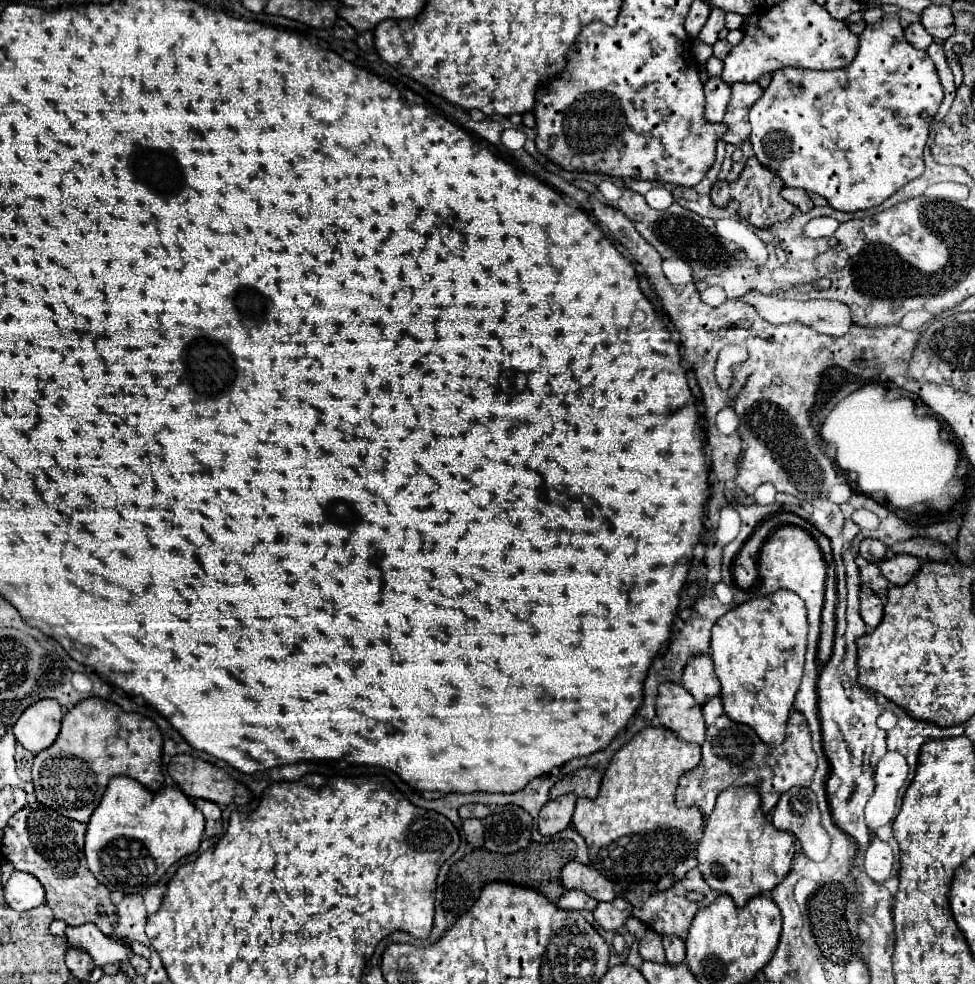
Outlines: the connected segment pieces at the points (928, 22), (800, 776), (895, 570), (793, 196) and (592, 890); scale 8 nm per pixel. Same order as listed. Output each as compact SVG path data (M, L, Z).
M930 4L924 12L922 12L922 26L926 28L928 34L932 34L934 38L946 40L948 36L952 36L954 32L954 18L948 6L938 6L938 4Z
M708 698L708 702L704 704L704 718L706 742L702 744L702 760L696 768L680 778L676 790L678 806L696 804L704 812L704 818L708 818L714 810L716 796L722 790L730 786L756 786L762 794L762 810L770 812L776 806L778 798L792 786L810 786L812 774L816 772L816 754L812 750L808 724L798 710L792 712L786 738L780 746L764 744L750 726L730 720L722 710L720 698Z
M910 554L884 558L884 562L880 562L880 570L892 584L904 586L920 570L920 558L910 556Z
M784 188L780 194L782 194L782 198L792 202L794 206L798 206L802 212L808 212L814 206L808 192L804 192L802 188Z
M568 862L562 868L562 884L564 888L580 888L598 902L612 902L616 896L612 882L582 862Z

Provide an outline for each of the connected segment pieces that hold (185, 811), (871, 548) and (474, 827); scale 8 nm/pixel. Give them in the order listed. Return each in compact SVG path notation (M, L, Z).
M114 776L88 822L84 844L88 870L108 890L140 894L156 884L174 862L196 852L202 832L202 812L178 788L150 792L132 778Z
M864 538L860 542L860 556L870 560L870 562L880 562L886 554L886 546L884 542L880 540L874 540L874 538Z
M468 818L468 820L464 820L464 834L466 834L466 840L472 844L472 846L476 846L476 848L480 848L482 844L484 844L484 824L480 822L480 820L474 820L474 818Z

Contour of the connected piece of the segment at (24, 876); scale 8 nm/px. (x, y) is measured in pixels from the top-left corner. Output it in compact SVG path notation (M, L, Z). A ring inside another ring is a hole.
M12 872L8 882L4 884L6 902L14 910L30 910L44 904L44 888L40 880L28 872Z

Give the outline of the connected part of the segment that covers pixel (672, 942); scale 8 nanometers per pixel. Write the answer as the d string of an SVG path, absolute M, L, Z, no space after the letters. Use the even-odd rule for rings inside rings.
M662 938L664 950L666 950L666 960L670 964L680 964L686 958L686 946L682 938Z

